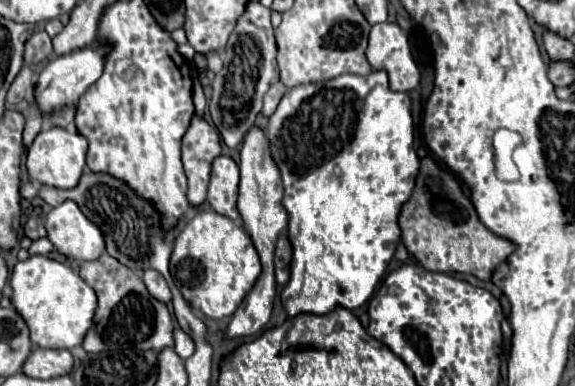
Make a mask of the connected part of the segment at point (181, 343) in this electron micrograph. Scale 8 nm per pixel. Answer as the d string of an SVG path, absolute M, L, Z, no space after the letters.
M175 326L175 330L173 330L173 338L175 338L173 350L175 350L183 360L189 358L189 356L193 354L193 350L195 350L195 344L191 342L191 338L189 338L187 334L183 334L183 330L179 330L179 326Z

